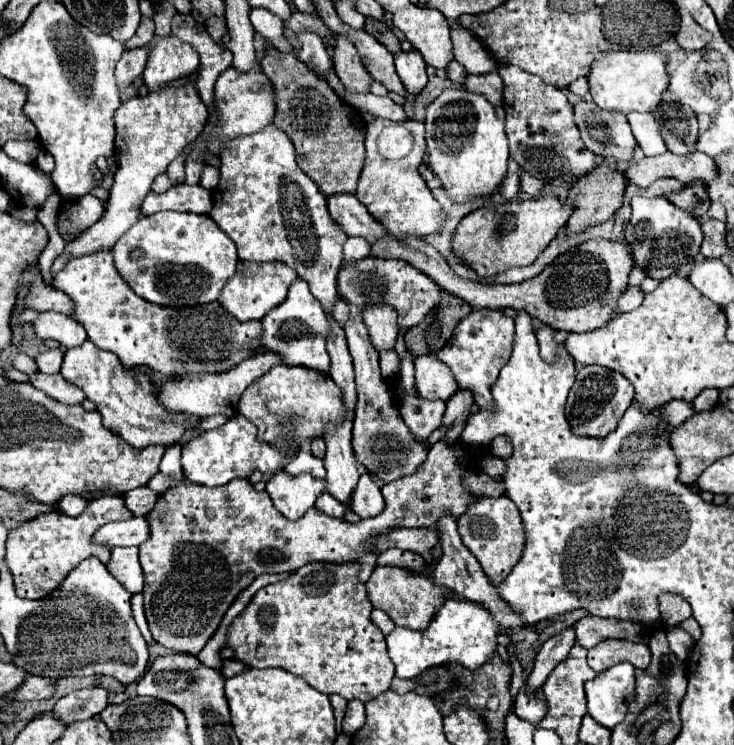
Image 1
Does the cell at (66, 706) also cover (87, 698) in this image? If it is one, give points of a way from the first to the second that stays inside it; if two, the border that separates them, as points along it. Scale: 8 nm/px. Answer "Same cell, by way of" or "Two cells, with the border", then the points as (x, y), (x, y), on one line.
Same cell, by way of (76, 703)

